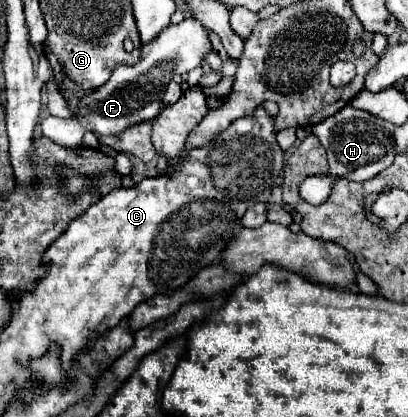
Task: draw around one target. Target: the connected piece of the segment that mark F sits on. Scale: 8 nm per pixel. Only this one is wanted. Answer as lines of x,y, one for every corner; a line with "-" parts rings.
190,17
180,25
170,25
162,31
162,35
158,35
158,39
142,47
138,63
118,63
108,83
82,95
82,101
78,101
78,111
68,119
46,117
42,121
42,135
62,147
78,147
86,131
94,131
98,135
120,135
120,131
126,131
132,125
152,121
156,117
158,85
166,85
174,73
184,75
198,67
208,51
212,51
208,29
204,29
196,19

